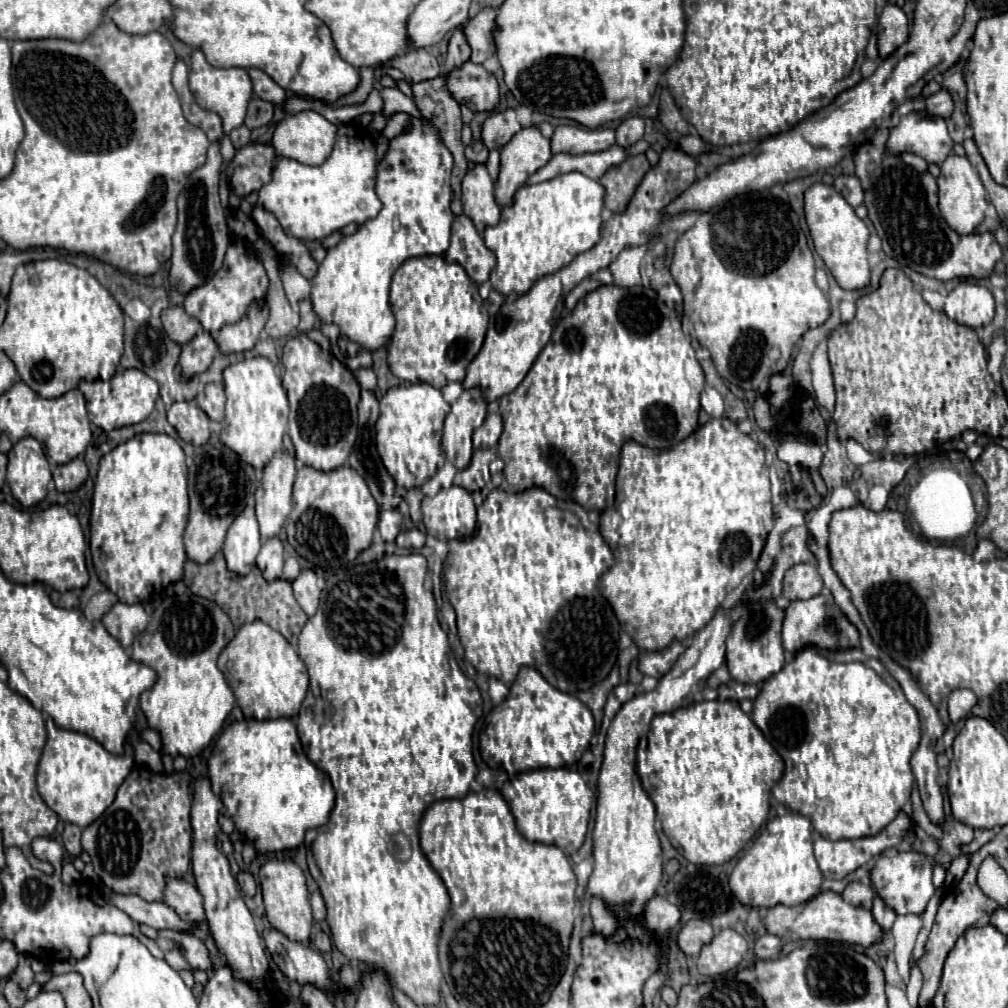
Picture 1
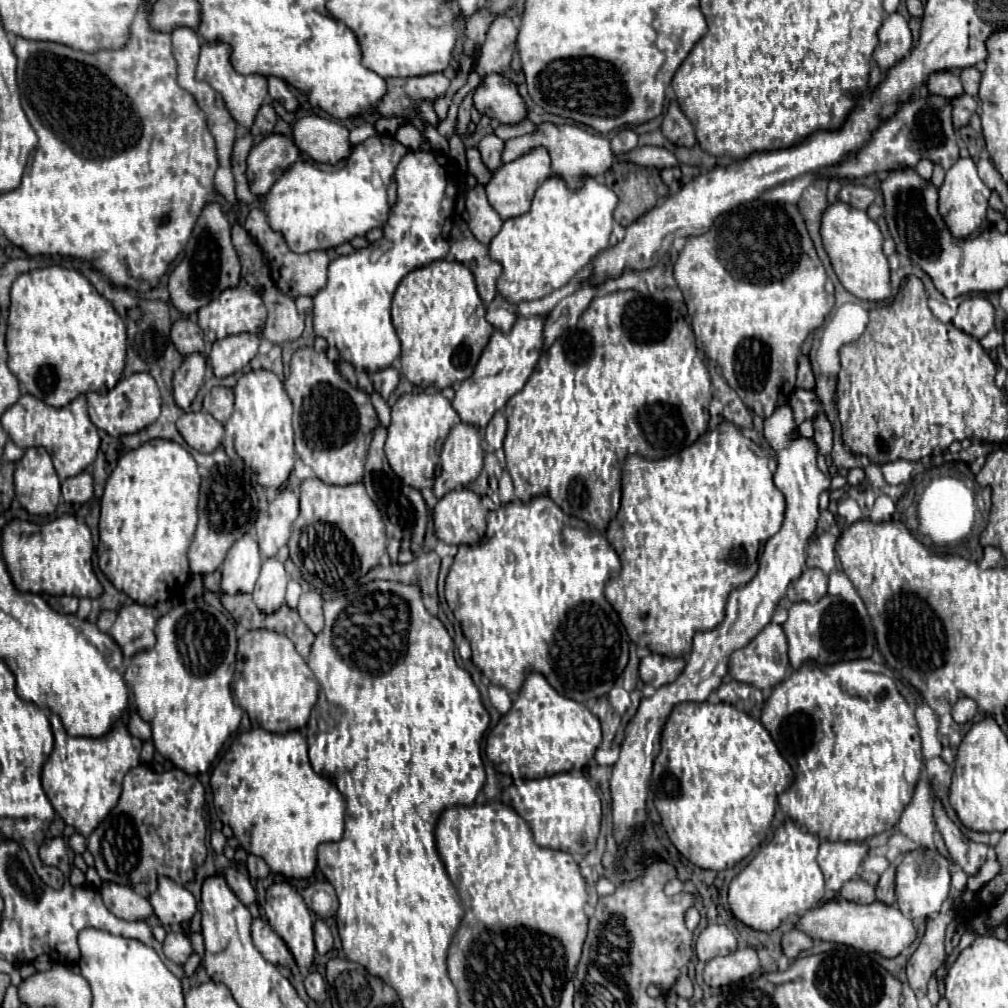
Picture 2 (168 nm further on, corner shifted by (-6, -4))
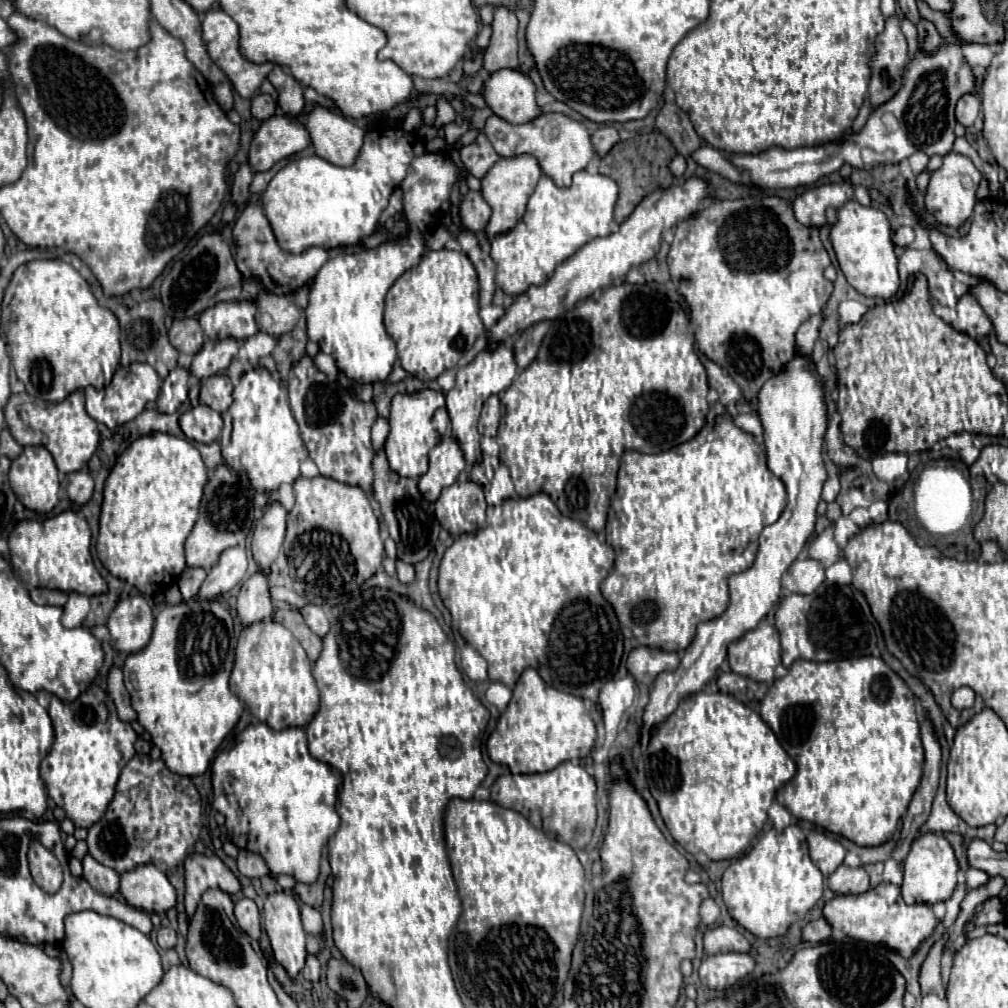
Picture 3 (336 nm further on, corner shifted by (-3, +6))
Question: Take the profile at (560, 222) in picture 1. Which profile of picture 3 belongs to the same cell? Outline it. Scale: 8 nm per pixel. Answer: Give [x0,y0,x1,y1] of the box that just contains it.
[489,171,617,295]

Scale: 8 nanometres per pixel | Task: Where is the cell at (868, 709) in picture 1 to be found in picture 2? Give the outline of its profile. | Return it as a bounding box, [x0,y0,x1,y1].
[762,659,922,841]

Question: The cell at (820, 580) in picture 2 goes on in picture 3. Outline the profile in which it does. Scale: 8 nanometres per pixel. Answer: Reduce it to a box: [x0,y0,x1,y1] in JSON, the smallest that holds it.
[783,559,825,593]

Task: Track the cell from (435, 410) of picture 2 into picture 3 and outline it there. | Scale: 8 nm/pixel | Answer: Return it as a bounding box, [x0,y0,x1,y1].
[385,389,450,477]

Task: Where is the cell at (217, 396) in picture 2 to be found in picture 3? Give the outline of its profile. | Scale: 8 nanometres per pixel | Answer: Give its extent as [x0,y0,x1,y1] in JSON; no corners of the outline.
[201,375,233,413]

